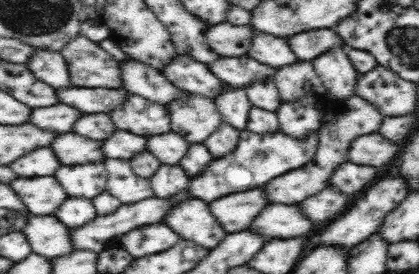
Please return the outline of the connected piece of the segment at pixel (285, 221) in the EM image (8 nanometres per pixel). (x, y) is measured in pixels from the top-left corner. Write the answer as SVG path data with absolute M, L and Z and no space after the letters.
M298 204L268 205L260 211L260 215L252 221L250 231L260 233L268 240L272 238L293 238L306 235L312 230L314 223L305 213L301 212Z

